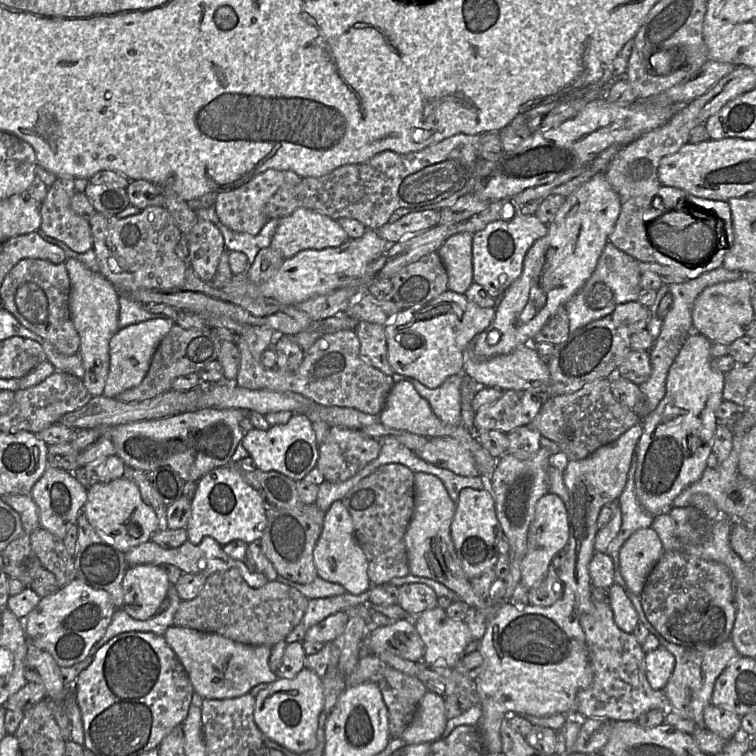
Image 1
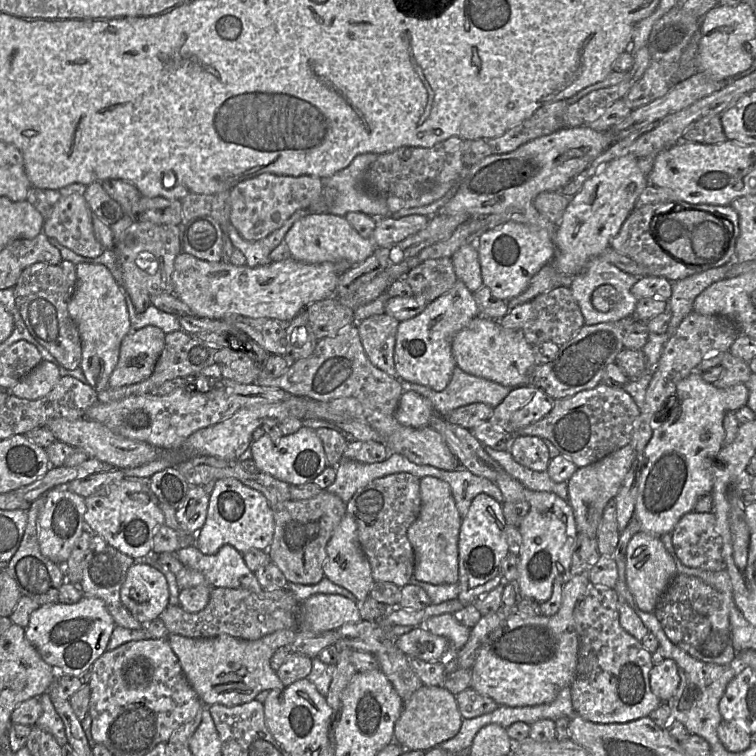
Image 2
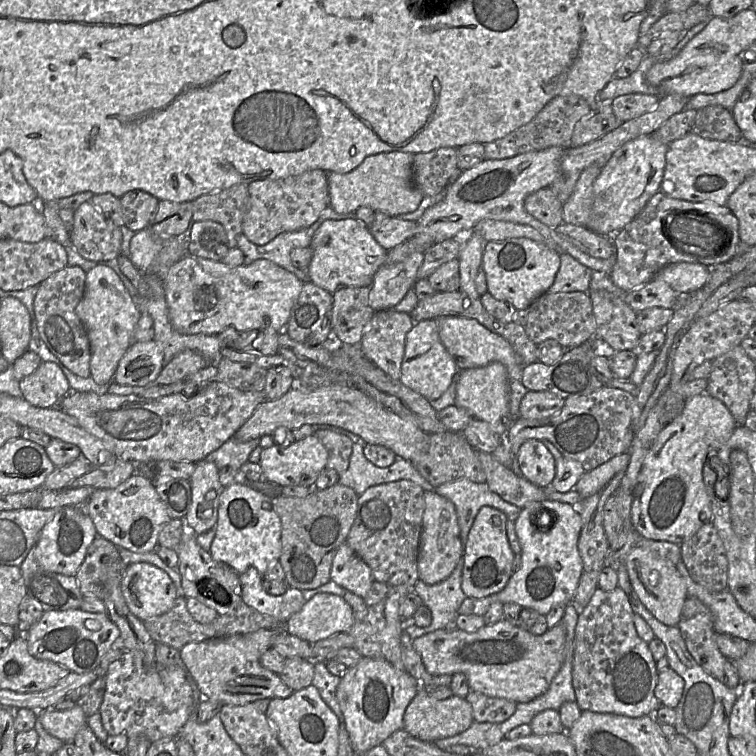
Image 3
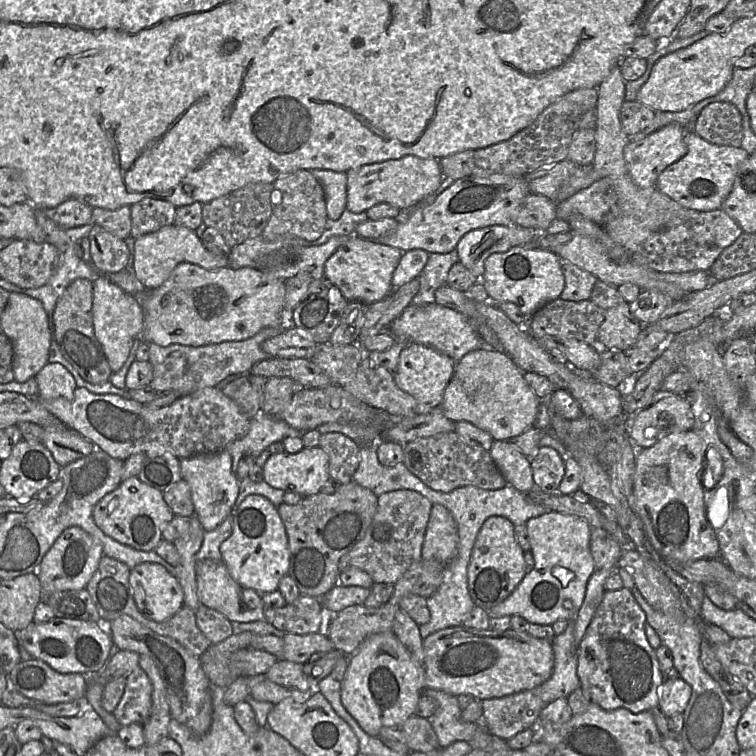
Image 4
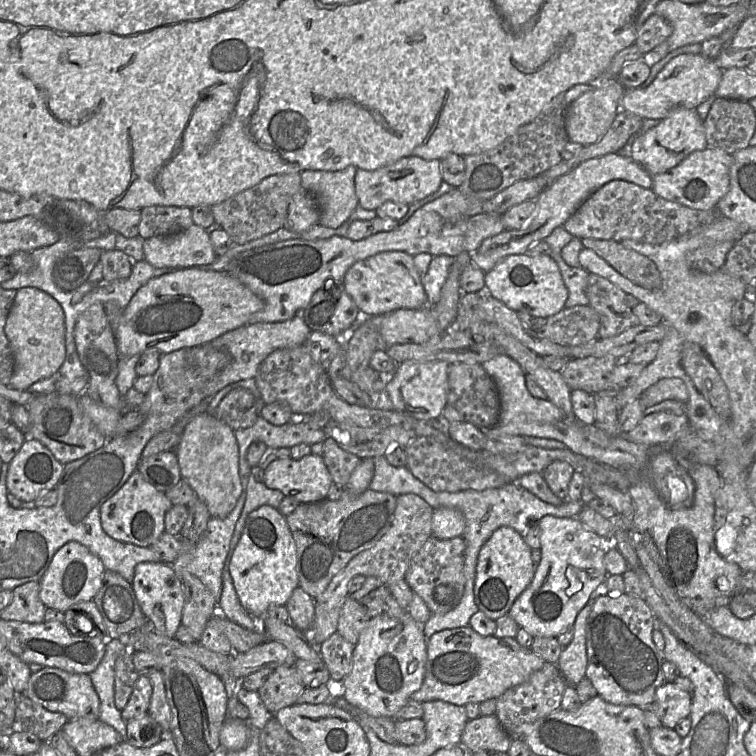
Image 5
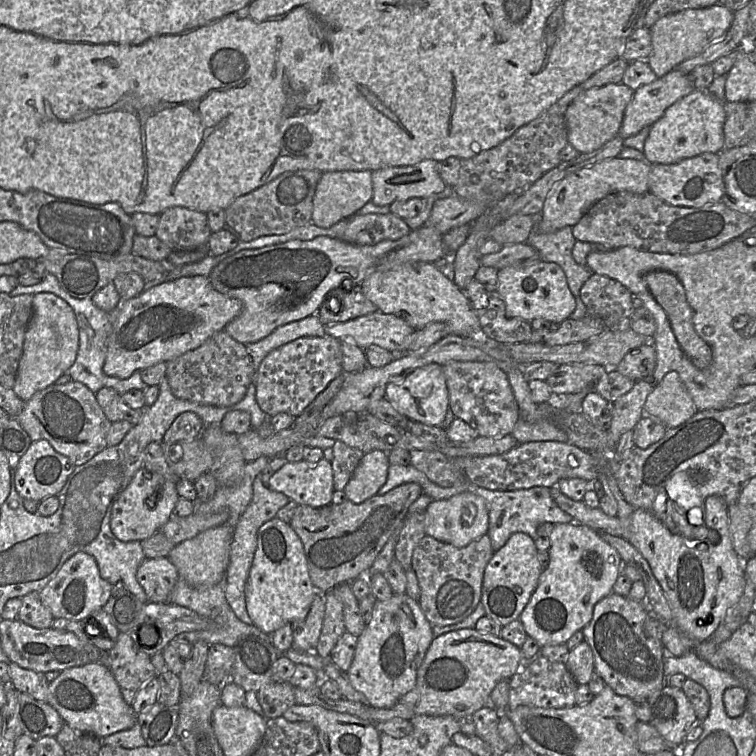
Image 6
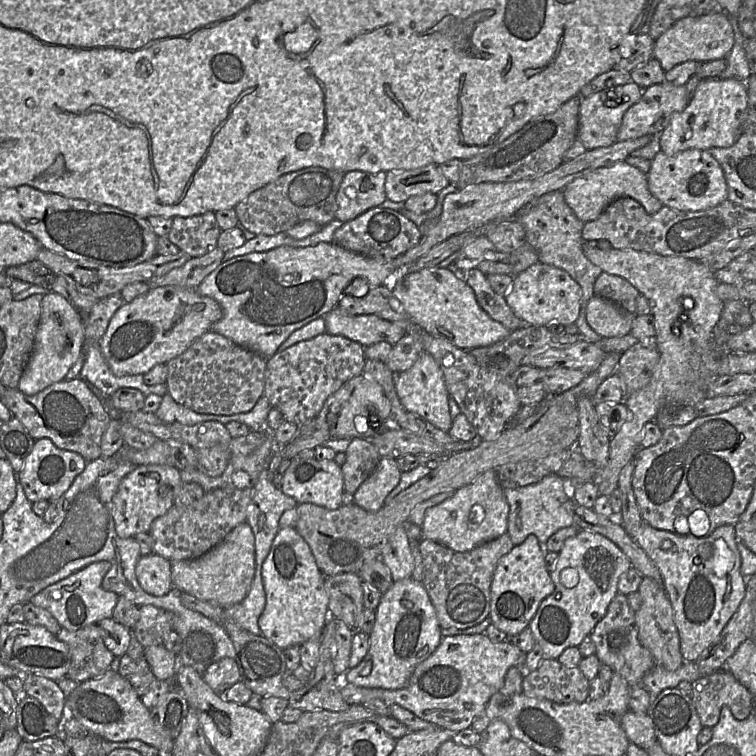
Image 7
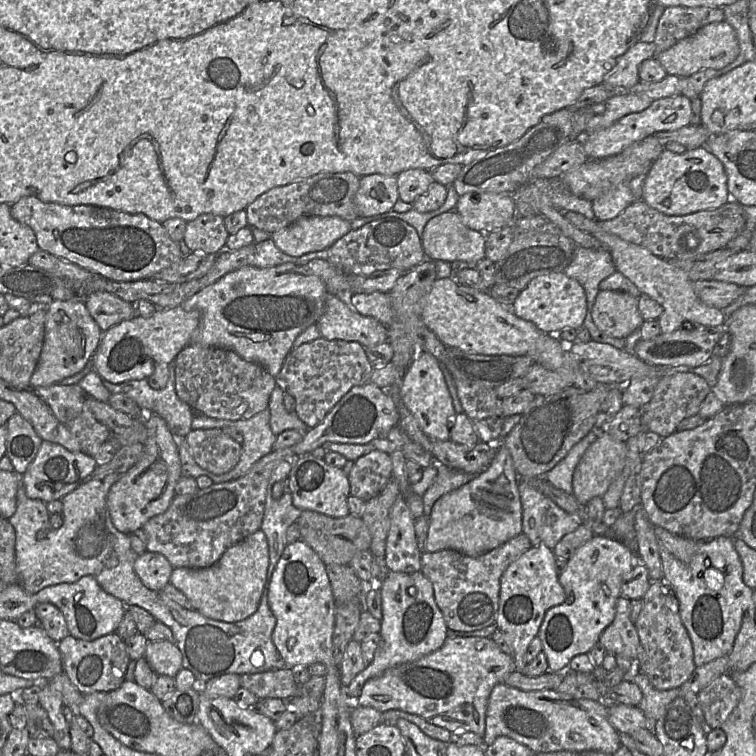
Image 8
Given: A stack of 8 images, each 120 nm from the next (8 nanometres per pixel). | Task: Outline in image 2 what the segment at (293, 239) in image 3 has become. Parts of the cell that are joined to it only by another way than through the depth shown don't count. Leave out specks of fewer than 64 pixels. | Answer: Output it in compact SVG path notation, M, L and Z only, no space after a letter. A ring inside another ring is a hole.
M307 209L296 211L279 229L257 241L248 241L243 238L231 223L227 226L227 232L234 247L241 250L245 255L246 265L248 267L257 267L270 262L269 255L272 250L284 240L285 235L293 224L308 214L312 213Z

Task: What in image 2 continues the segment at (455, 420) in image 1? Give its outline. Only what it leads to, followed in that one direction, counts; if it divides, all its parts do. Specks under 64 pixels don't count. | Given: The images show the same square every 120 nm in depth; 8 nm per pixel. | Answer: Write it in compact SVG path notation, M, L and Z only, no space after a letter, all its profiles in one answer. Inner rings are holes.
M456 366L451 379L442 391L400 380L405 391L414 391L427 398L435 412L445 417L450 411L472 403L482 402L494 408L513 389L499 383L468 374Z

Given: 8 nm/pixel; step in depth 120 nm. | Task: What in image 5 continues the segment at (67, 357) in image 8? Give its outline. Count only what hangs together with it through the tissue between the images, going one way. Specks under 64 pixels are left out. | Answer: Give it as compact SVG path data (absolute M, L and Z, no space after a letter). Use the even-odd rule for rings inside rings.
M33 287L16 290L5 334L14 356L10 387L27 391L35 382L58 374L66 358L66 326L63 309L51 295Z

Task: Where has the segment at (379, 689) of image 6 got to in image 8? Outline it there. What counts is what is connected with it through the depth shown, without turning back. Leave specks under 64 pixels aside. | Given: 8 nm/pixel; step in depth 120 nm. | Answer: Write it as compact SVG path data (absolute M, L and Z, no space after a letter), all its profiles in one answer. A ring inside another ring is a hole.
M421 571L390 572L381 585L382 619L379 645L372 661L346 687L350 700L356 702L364 684L387 669L416 661L442 647L447 637L443 614L434 598L433 585Z

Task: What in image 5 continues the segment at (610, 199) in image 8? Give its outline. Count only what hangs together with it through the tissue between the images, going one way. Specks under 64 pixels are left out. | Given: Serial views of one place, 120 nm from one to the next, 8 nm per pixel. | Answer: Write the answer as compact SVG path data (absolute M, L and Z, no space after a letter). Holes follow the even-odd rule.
M611 153L589 159L556 179L540 193L537 197L537 208L534 215L521 229L503 230L485 239L477 251L468 252L472 263L487 273L502 259L511 255L525 254L533 244L544 240L555 228L563 226L595 191L612 180L624 180L653 190L652 176L631 158L619 153Z

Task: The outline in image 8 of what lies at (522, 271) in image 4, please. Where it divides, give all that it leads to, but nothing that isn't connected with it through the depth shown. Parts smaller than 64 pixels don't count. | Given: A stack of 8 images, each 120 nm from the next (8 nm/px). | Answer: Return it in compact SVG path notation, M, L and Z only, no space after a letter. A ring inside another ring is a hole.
M555 272L532 279L519 292L510 309L519 318L534 324L540 331L556 335L564 328L578 329L583 326L587 313L587 298L578 281L564 272Z

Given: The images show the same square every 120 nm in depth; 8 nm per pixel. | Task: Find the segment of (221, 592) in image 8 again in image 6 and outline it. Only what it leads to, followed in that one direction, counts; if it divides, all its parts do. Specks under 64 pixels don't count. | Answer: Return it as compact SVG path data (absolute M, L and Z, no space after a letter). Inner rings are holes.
M229 524L211 528L176 545L168 558L176 567L179 578L195 587L210 587L220 583L226 575L230 562L230 546L234 528Z

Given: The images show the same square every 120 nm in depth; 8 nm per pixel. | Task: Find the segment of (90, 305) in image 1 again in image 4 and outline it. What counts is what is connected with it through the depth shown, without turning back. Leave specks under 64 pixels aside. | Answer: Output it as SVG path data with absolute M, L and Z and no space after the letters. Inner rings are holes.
M101 275L93 285L92 317L94 333L101 343L112 372L117 372L125 363L131 346L139 337L144 323L142 307L135 295L126 293L120 286Z

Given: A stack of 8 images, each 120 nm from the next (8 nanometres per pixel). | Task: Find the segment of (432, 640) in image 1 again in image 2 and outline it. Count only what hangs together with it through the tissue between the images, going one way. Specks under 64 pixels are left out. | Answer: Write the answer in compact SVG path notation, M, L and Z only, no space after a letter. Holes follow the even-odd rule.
M451 613L430 616L420 627L435 635L444 636L449 641L447 656L457 654L470 636L470 628L458 622Z

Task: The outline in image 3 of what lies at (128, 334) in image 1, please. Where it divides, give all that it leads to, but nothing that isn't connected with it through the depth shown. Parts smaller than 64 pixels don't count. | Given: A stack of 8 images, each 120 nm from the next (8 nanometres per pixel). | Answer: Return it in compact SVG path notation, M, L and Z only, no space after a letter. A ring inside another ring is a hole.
M155 341L133 342L121 358L113 382L118 385L143 386L155 380L165 365L165 355Z

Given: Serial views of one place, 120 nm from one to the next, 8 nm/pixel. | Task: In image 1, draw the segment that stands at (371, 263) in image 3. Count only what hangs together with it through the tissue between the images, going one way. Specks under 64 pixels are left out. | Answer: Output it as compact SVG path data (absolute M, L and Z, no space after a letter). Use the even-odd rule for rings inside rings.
M300 207L279 220L270 247L287 259L302 250L338 247L348 239L337 220Z

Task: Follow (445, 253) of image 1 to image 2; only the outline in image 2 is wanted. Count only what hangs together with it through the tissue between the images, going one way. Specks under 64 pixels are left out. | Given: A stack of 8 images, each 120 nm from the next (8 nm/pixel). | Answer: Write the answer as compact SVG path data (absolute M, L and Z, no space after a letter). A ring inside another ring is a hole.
M467 244L460 247L451 259L457 279L462 281L472 293L483 286L476 244Z

